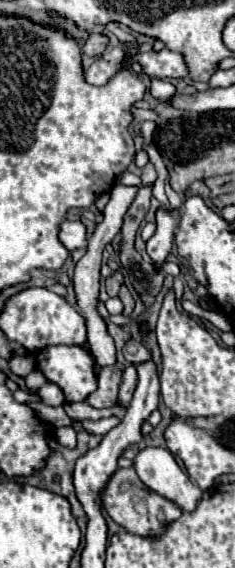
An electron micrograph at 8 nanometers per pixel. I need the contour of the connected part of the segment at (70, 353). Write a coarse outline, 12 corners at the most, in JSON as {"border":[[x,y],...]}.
{"border":[[57,344],[33,354],[65,402],[95,388],[95,360],[85,346]]}

